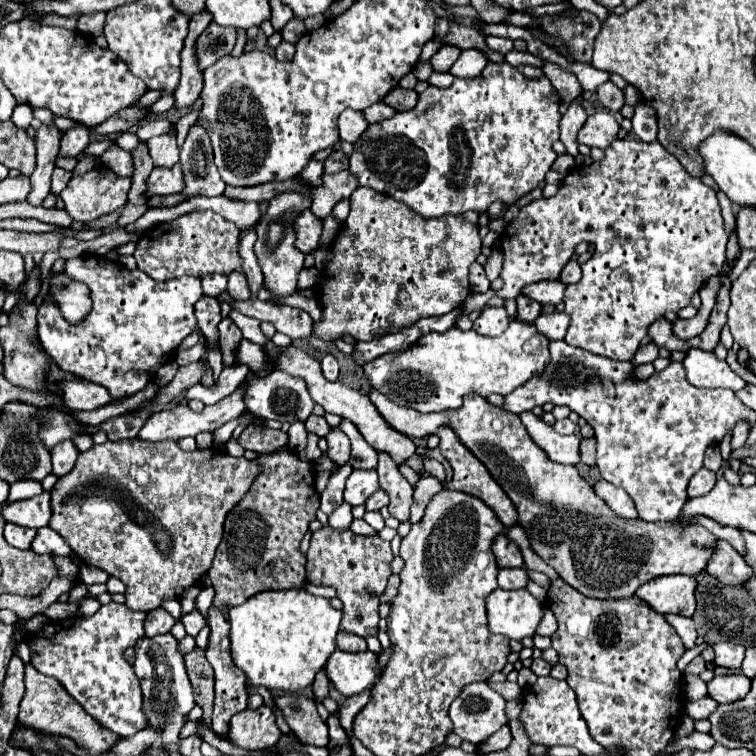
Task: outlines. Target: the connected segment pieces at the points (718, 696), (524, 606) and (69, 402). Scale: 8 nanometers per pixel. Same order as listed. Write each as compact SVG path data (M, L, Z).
M744 675L714 677L706 685L708 685L708 697L712 697L716 703L738 701L746 697L746 691L750 691L750 679Z
M494 589L486 599L486 611L488 611L488 627L492 633L506 635L508 639L522 641L524 637L532 637L538 623L544 615L544 605L528 593L528 589L518 591L506 591L506 589Z
M78 379L62 381L60 393L62 393L64 405L72 411L92 411L92 409L98 409L112 401L110 393L102 385L82 381L82 379L80 381Z

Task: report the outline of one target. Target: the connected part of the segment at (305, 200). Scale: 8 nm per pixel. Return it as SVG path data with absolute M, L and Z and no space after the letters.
M280 193L274 201L268 201L270 209L266 209L266 217L258 223L258 241L254 245L258 263L264 273L264 285L278 297L292 295L296 291L298 273L304 267L304 257L294 247L294 221L310 209L310 195L308 193Z

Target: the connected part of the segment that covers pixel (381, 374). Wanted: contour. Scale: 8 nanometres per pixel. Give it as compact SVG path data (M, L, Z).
M512 321L498 337L484 337L474 329L462 331L454 327L446 333L428 333L410 345L410 349L386 353L386 357L368 361L362 369L370 387L398 405L422 413L448 411L460 409L468 393L478 393L480 397L492 393L508 395L516 387L522 387L550 363L548 345L550 341L546 335L538 333L532 323L522 321Z

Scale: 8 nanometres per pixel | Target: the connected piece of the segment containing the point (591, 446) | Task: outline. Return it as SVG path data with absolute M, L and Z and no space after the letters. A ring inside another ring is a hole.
M594 439L580 441L580 459L586 465L596 465L596 441Z

